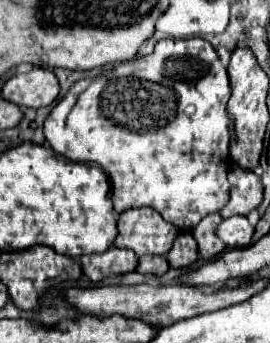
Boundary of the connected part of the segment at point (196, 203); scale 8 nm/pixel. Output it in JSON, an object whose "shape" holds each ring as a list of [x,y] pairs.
{"shape":[[[193,37],[193,39],[159,39],[151,55],[131,59],[127,63],[119,63],[117,67],[105,71],[97,79],[79,81],[73,87],[73,91],[69,91],[69,97],[61,99],[53,107],[53,111],[45,119],[43,133],[45,133],[47,143],[51,145],[51,149],[57,155],[63,155],[65,159],[75,161],[75,163],[97,163],[107,173],[109,183],[111,183],[111,199],[113,199],[113,205],[115,205],[117,213],[123,213],[123,209],[133,209],[133,207],[151,207],[151,209],[157,209],[163,215],[163,219],[171,221],[175,227],[191,231],[203,217],[207,217],[207,213],[221,211],[229,201],[227,169],[229,169],[229,139],[231,139],[231,133],[229,133],[229,115],[225,111],[229,95],[231,95],[231,91],[229,91],[227,71],[223,69],[221,61],[219,61],[219,55],[211,47],[211,43],[203,41],[201,37]]]}

